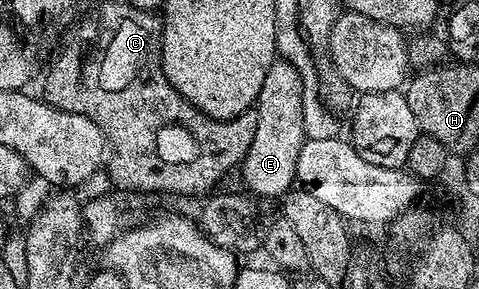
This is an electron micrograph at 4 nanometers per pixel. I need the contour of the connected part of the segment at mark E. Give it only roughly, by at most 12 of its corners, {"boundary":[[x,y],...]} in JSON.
{"boundary":[[271,64],[240,163],[251,193],[293,187],[307,137],[301,76]]}

